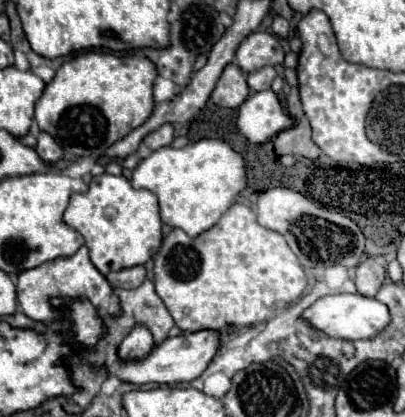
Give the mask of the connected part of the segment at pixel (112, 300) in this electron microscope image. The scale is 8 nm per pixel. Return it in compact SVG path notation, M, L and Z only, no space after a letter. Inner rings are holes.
M84 245L70 257L60 257L50 263L42 263L30 271L18 273L16 295L18 295L18 305L20 305L22 313L40 323L50 323L60 315L54 309L50 309L50 305L48 305L50 297L86 297L92 301L92 305L98 311L104 309L110 315L120 313L118 297L112 293L112 287L106 281L106 277L92 265L92 261L88 257L88 249Z

